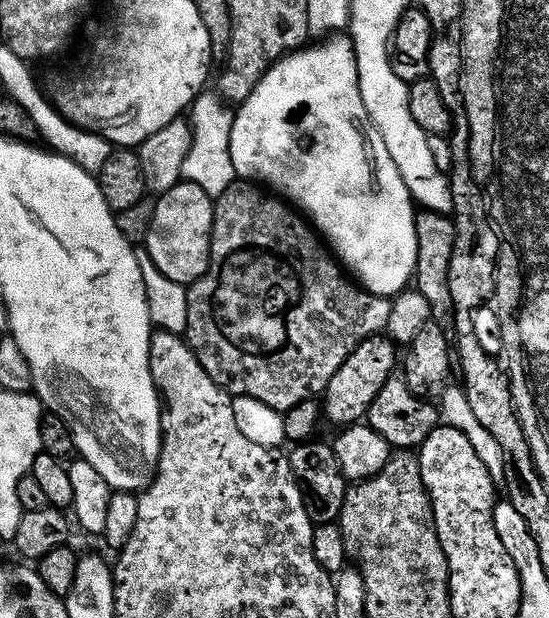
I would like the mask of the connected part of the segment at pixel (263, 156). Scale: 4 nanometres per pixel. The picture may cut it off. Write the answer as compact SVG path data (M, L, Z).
M332 33L330 36L319 40L316 46L307 44L302 48L292 49L276 59L263 73L261 80L253 88L253 92L249 92L249 96L245 101L238 103L234 116L233 128L229 136L229 156L233 156L233 168L240 179L254 180L259 184L268 182L269 185L276 186L280 190L280 192L278 191L280 195L288 194L288 196L283 196L290 199L306 215L310 225L317 228L318 233L326 239L330 249L337 255L338 261L358 279L362 289L369 290L372 294L394 296L412 281L413 275L416 273L416 262L418 260L418 236L415 231L416 211L411 210L413 199L407 190L405 180L401 180L401 172L397 172L397 164L393 164L393 156L389 156L389 148L385 148L385 140L381 140L377 128L372 124L371 118L365 112L365 104L361 100L361 88L357 80L355 50L352 48L350 37L346 33Z

